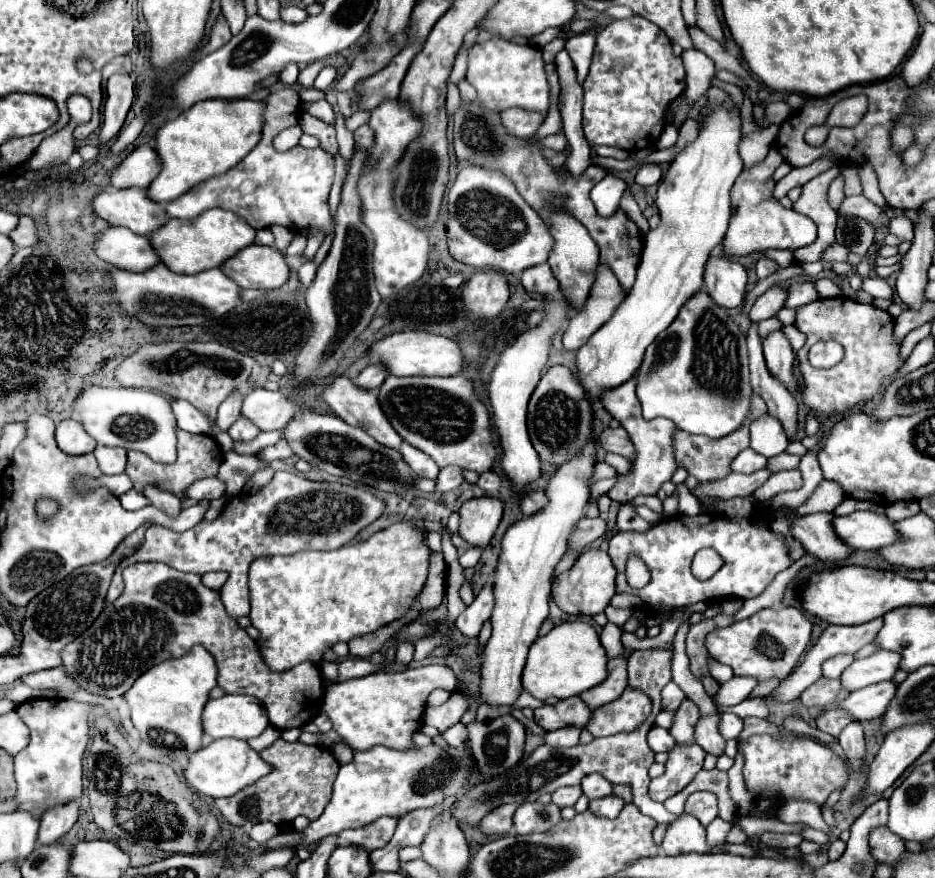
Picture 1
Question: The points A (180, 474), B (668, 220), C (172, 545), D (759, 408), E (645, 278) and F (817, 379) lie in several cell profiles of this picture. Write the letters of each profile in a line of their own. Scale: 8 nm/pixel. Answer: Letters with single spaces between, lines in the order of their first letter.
A
B E
C
D
F

